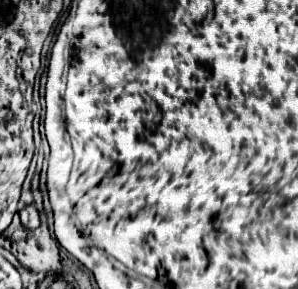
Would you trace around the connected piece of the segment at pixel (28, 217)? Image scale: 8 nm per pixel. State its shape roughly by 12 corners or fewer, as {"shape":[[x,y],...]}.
{"shape":[[34,204],[20,210],[22,226],[38,228],[40,214]]}

